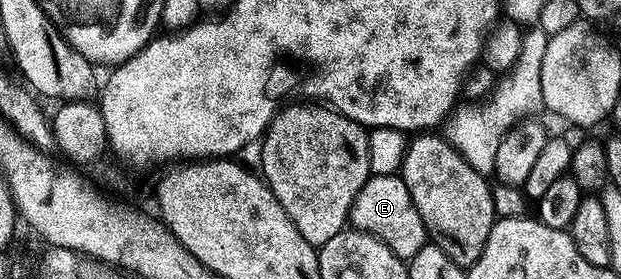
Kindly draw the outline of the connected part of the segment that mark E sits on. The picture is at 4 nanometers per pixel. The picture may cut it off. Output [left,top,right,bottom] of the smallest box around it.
[348,174,429,260]

